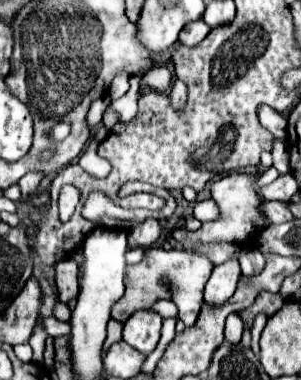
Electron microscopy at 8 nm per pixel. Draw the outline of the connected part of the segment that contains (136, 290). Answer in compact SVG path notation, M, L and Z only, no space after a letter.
M152 247L146 251L144 259L138 265L126 267L126 293L124 297L112 307L112 317L116 321L126 321L134 311L150 309L158 299L172 299L178 305L178 315L184 321L186 327L192 327L196 321L196 315L202 307L202 293L204 285L212 273L212 263L206 257L196 257L186 251L176 249L162 249Z

